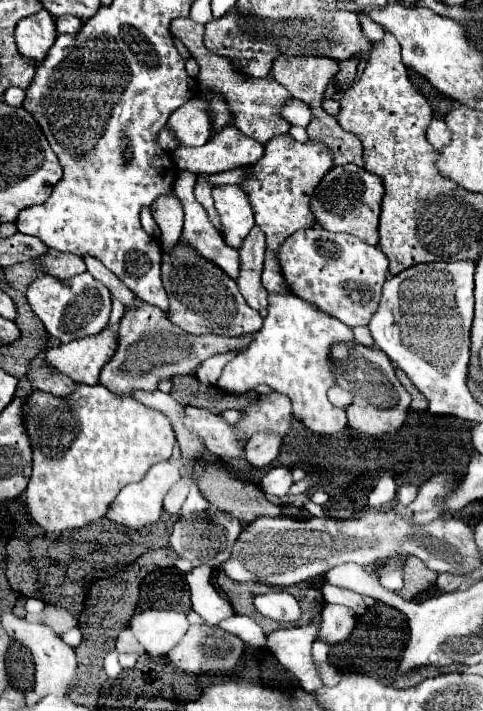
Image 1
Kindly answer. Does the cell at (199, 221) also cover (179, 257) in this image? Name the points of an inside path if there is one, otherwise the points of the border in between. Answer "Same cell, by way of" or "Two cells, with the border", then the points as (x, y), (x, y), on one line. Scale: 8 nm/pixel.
Two cells, with the border (178, 244), (196, 251), (197, 255), (203, 256), (203, 259), (216, 264), (217, 267), (220, 267), (225, 272), (225, 275), (236, 280)

